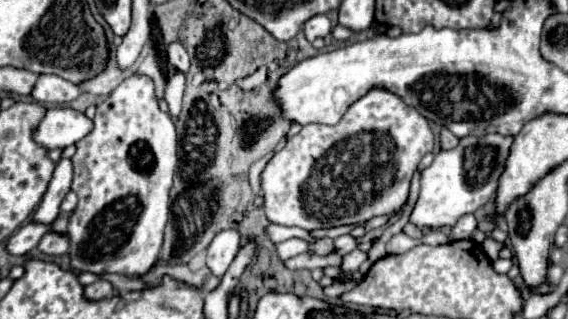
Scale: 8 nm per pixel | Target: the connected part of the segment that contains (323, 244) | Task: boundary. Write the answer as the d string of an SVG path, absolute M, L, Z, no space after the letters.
M319 239L317 243L311 243L309 249L317 255L329 255L333 251L333 241L331 239Z

